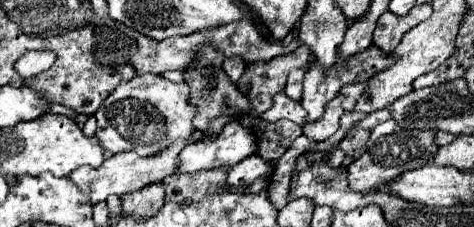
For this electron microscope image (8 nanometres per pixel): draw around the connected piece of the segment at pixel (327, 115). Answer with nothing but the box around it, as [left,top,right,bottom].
[303,95,343,141]

